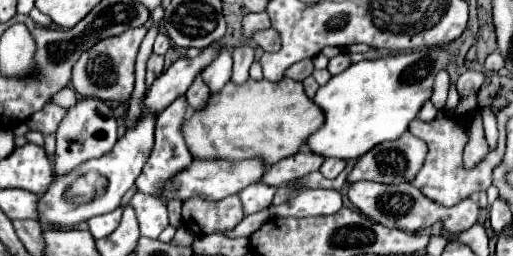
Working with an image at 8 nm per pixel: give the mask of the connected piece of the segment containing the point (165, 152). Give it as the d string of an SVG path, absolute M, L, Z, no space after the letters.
M185 94L179 96L173 104L169 104L155 120L155 144L153 144L153 150L151 150L151 156L149 160L145 162L143 166L143 172L139 174L137 178L137 188L139 192L143 194L151 194L151 196L161 196L163 192L163 184L165 180L169 180L171 176L175 176L177 172L181 172L183 168L187 168L191 164L191 154L187 152L187 146L183 142L183 136L181 136L181 122L185 118L185 112L187 112L187 98Z

